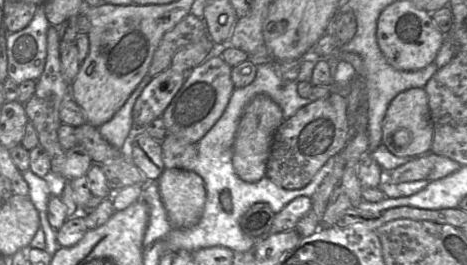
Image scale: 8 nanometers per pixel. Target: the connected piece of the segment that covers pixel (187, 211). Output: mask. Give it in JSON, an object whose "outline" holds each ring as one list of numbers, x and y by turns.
{"outline":[[165,169,157,184,167,216,174,227,185,229,198,224,207,197,200,175,183,169]]}

